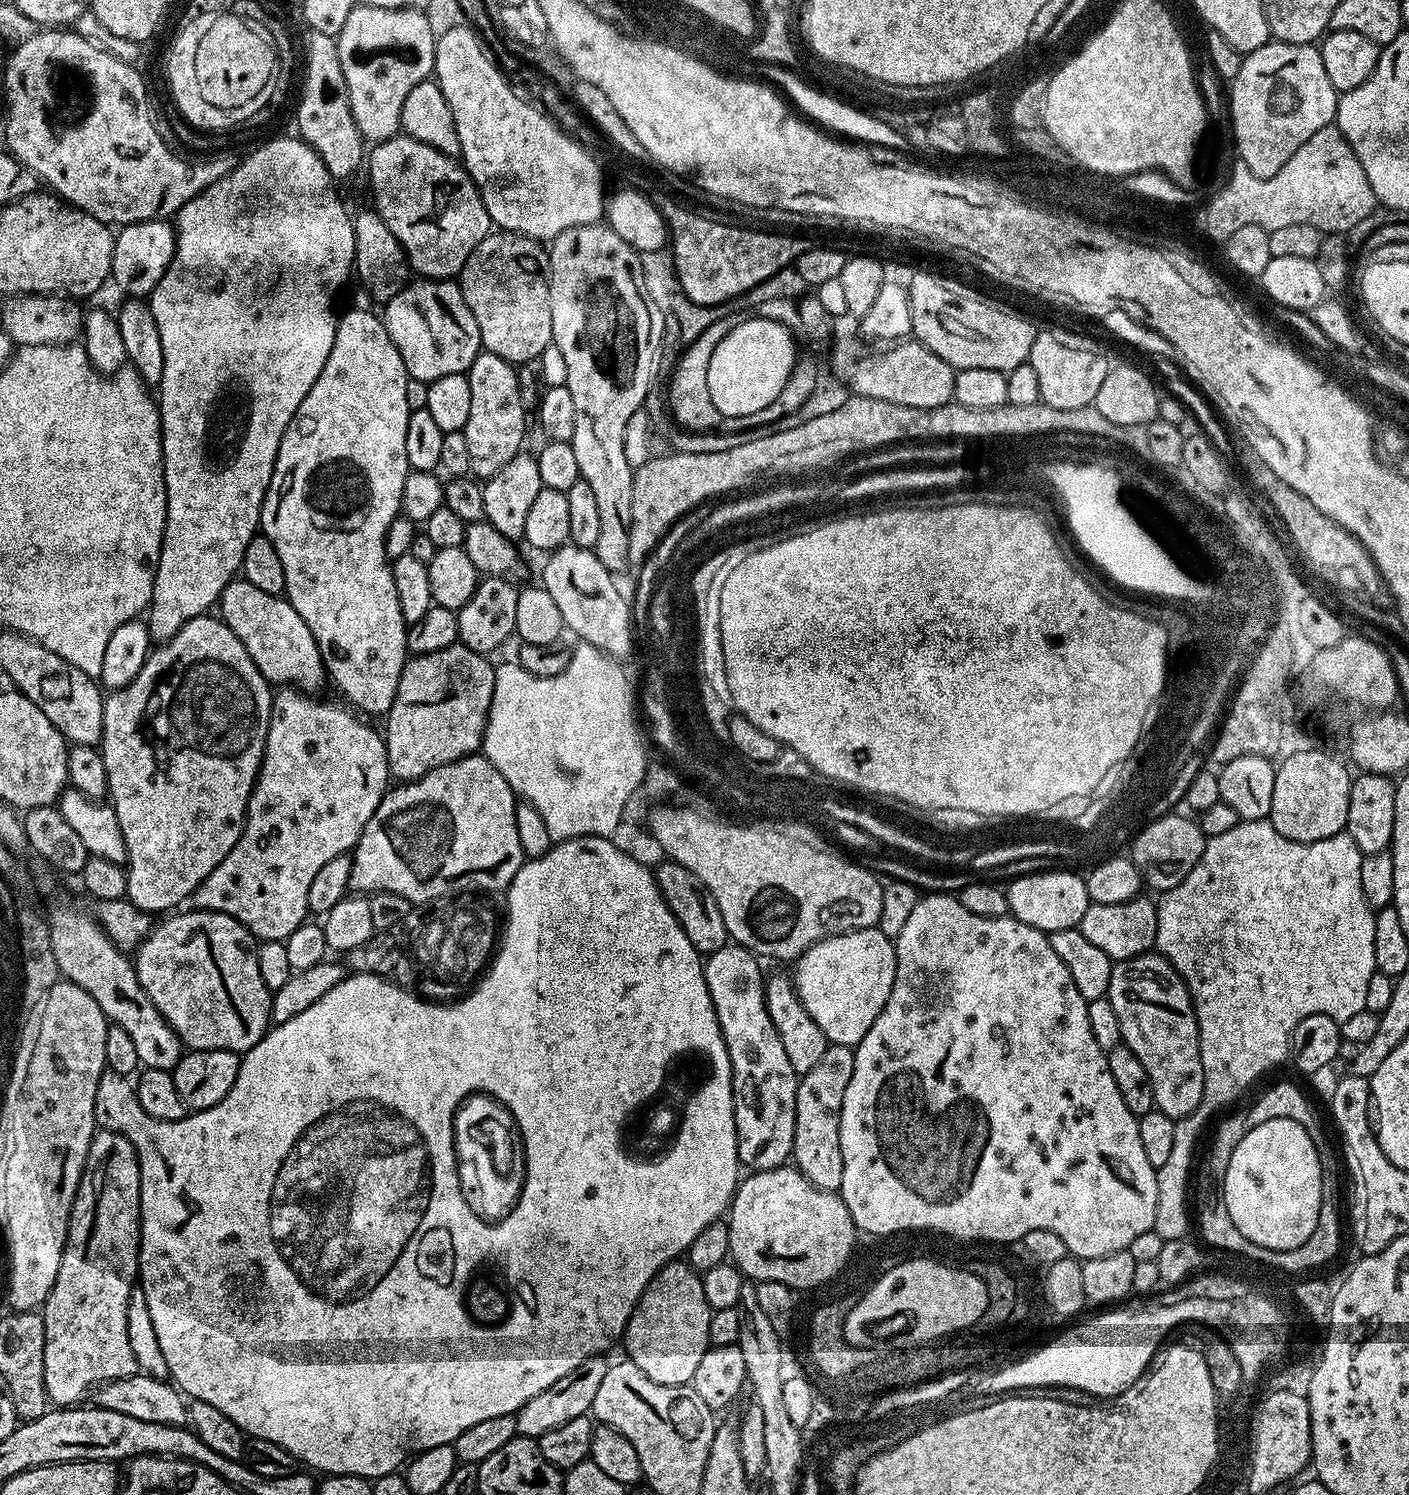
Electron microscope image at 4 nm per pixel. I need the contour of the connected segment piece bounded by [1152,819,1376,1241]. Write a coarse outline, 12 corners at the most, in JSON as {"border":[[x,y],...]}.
{"border":[[1241,820],[1156,904],[1202,1102],[1156,1170],[1188,1233],[1196,1139],[1310,1014],[1366,1009],[1376,912],[1347,831]]}

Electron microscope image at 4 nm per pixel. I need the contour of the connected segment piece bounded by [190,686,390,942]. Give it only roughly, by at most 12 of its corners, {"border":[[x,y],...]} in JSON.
{"border":[[291,686],[236,845],[190,897],[260,942],[309,919],[390,787],[383,735]]}

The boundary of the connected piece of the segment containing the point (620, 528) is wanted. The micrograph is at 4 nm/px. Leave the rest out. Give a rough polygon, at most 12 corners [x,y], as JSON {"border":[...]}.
{"border":[[607,223],[550,241],[552,344],[598,501],[596,556],[629,567],[626,422],[664,316]]}

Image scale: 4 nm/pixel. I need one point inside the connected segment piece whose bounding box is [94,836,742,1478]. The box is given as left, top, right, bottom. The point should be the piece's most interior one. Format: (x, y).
(288, 1252)

